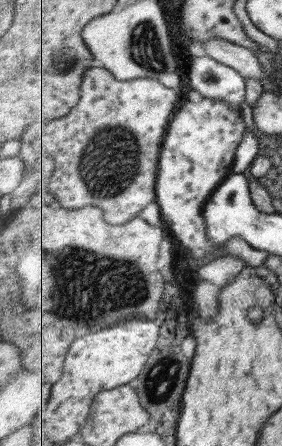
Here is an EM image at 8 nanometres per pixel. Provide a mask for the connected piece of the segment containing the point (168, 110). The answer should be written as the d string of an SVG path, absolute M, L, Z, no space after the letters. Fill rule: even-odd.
M91 67L82 82L82 96L80 103L67 116L49 122L35 122L22 130L19 136L20 148L18 157L23 161L23 174L32 160L50 158L55 163L55 174L51 178L49 194L58 198L58 202L68 210L79 210L87 206L97 206L106 212L107 222L112 225L127 225L133 218L140 217L140 213L156 202L155 184L157 170L159 170L159 156L161 146L170 128L171 116L179 96L175 90L166 88L153 78L136 78L129 81L119 80L105 67ZM101 126L129 126L121 128L121 136L99 136L101 132L115 130L115 128L101 128Z

